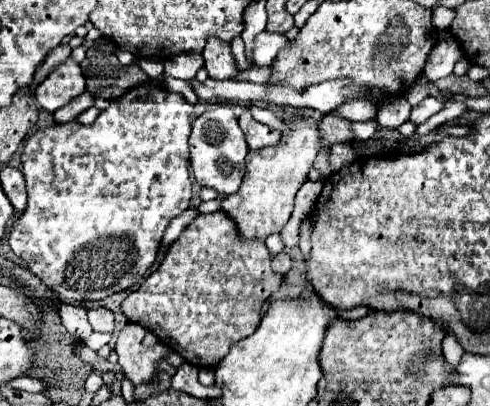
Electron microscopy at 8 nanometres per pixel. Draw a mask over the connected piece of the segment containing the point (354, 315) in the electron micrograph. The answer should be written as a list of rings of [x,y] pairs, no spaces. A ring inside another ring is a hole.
[[[358,306],[351,310],[340,310],[338,308],[336,309],[340,318],[343,320],[357,320],[366,316],[370,312],[370,309],[366,308],[365,306]]]

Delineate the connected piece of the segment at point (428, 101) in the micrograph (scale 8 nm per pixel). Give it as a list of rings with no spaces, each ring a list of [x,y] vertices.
[[[430,96],[430,98],[424,98],[418,106],[412,108],[408,120],[410,120],[412,124],[422,124],[422,122],[426,122],[432,114],[436,114],[438,110],[442,110],[442,106],[444,106],[444,104],[438,102],[436,98],[432,98],[432,96]]]

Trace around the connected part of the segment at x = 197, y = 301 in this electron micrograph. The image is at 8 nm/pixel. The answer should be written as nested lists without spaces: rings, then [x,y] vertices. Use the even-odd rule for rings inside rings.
[[[218,210],[218,212],[212,212],[212,214],[200,214],[198,218],[194,218],[194,220],[182,230],[182,234],[178,236],[178,240],[174,240],[174,244],[172,244],[170,250],[166,252],[166,258],[164,258],[162,264],[158,266],[158,270],[152,272],[136,292],[130,292],[130,294],[128,294],[128,298],[122,302],[122,312],[126,314],[126,318],[128,318],[130,322],[136,322],[136,324],[144,326],[146,330],[150,330],[152,334],[156,334],[158,340],[160,340],[164,346],[168,346],[172,352],[180,354],[188,364],[192,364],[192,366],[196,366],[196,368],[214,368],[214,366],[228,354],[228,350],[230,350],[230,346],[232,346],[234,342],[238,342],[238,340],[242,340],[242,338],[246,338],[246,336],[250,336],[252,332],[256,332],[256,328],[258,328],[258,324],[260,324],[260,320],[262,320],[262,306],[264,306],[264,302],[272,296],[272,292],[276,292],[276,290],[280,288],[284,276],[276,274],[276,272],[272,270],[270,262],[272,262],[272,258],[270,258],[270,252],[268,252],[266,244],[264,244],[264,242],[242,242],[242,240],[238,238],[236,226],[230,222],[230,218],[226,218],[226,214],[222,214],[220,210]]]

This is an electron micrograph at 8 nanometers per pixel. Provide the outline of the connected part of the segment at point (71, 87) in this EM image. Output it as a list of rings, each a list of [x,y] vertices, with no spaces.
[[[72,58],[58,66],[38,88],[36,88],[36,100],[46,112],[56,112],[76,96],[86,92],[86,80],[82,74],[80,64],[76,64]]]

